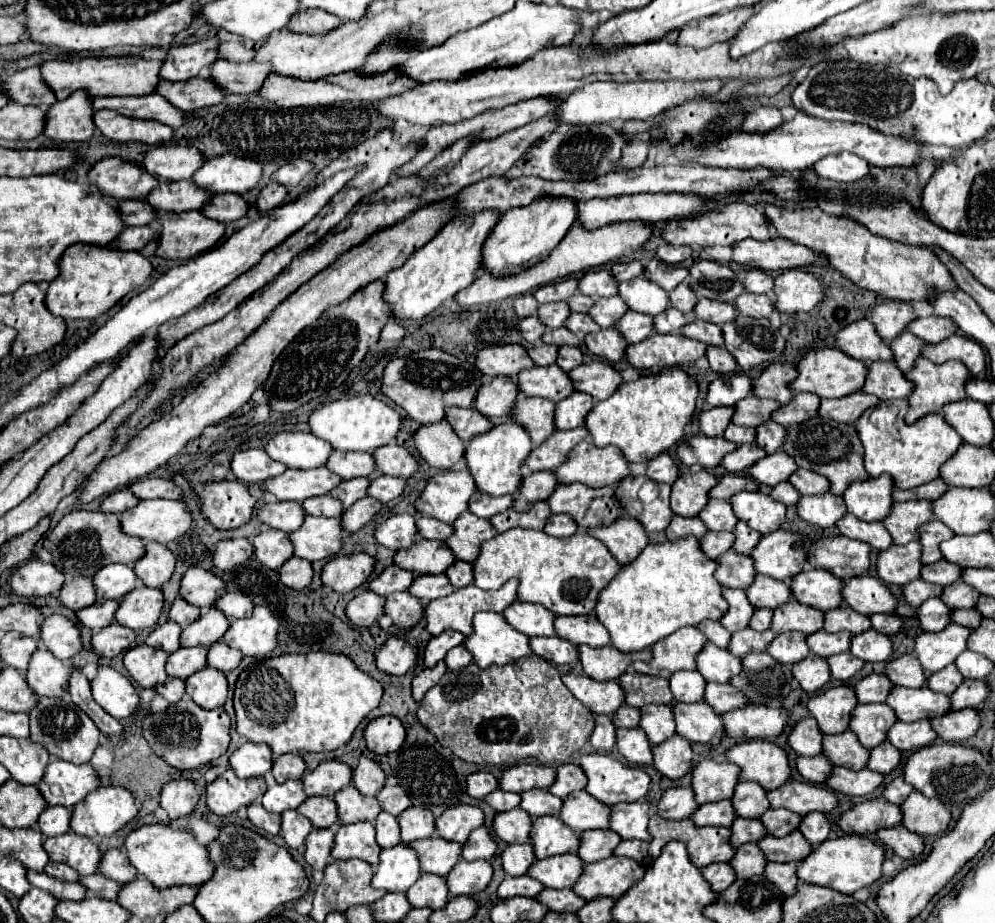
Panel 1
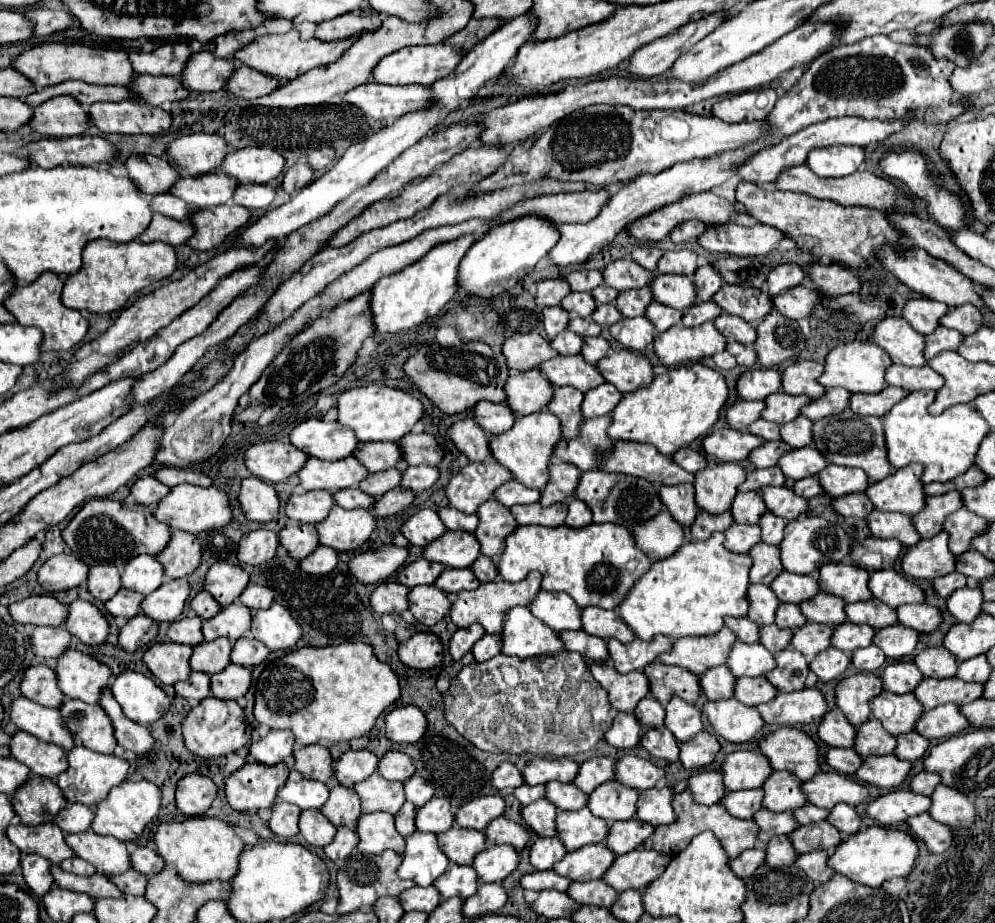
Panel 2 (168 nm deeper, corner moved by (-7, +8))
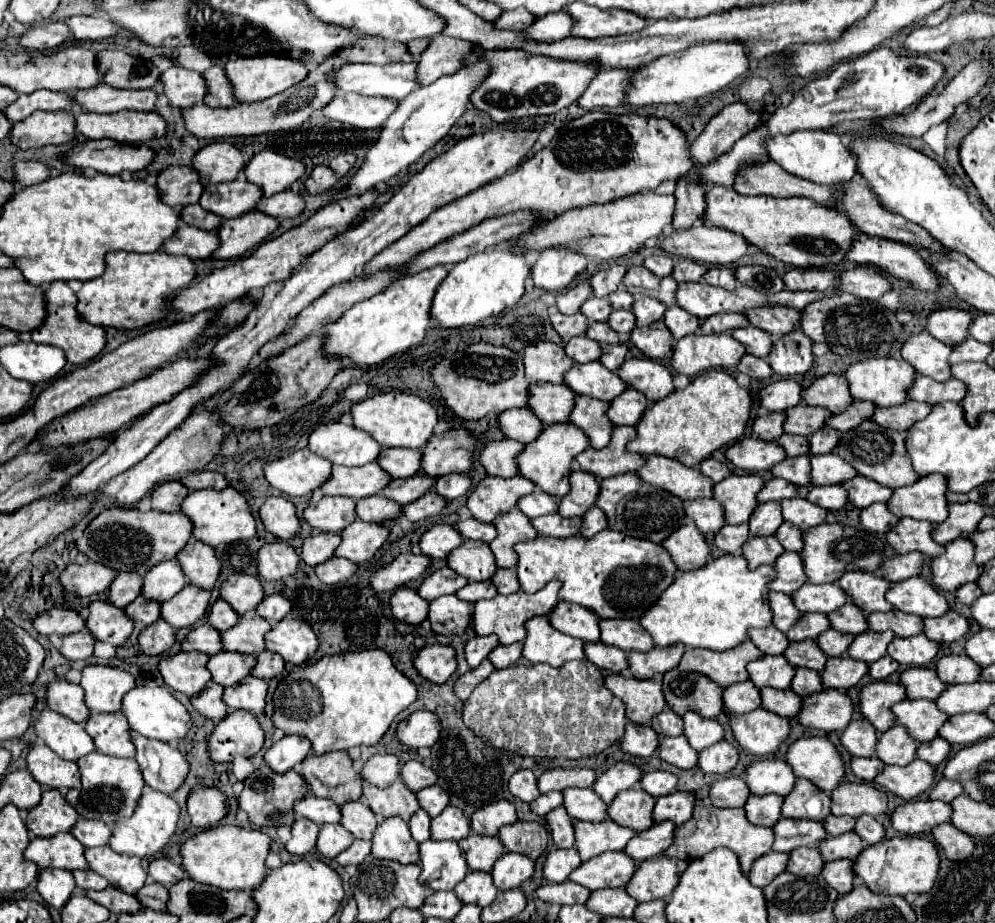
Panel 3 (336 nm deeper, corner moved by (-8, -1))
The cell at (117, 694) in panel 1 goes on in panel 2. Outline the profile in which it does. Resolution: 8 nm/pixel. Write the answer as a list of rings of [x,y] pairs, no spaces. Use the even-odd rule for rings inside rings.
[[[127,670],[113,680],[111,692],[121,704],[125,716],[143,726],[157,722],[171,706],[171,698],[153,678],[133,670]]]

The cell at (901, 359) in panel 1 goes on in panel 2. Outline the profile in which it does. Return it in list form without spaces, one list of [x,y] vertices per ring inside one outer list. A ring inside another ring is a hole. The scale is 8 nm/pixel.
[[[945,326],[935,330],[933,334],[925,336],[925,342],[927,342],[927,346],[925,346],[925,358],[927,360],[935,358],[937,354],[941,354],[945,350],[957,350],[961,346],[963,338],[965,336],[961,336],[957,330],[951,330],[951,328],[945,328]]]

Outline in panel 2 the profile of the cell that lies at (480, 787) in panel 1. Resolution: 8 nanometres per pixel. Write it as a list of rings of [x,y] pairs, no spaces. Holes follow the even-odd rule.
[[[503,762],[495,772],[493,772],[493,786],[497,790],[515,790],[517,786],[525,784],[525,780],[521,778],[521,772],[517,770],[515,764],[511,762]]]

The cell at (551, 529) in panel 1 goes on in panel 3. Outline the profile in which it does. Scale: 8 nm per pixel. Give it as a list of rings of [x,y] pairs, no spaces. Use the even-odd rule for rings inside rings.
[[[590,507],[590,511],[586,511],[586,515],[582,517],[582,529],[580,535],[582,537],[594,537],[598,531],[606,529],[606,515],[602,515],[602,511],[598,511],[598,507]]]

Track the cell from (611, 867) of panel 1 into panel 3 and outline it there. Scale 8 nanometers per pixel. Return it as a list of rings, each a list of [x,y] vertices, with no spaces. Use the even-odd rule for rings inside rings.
[[[652,857],[642,861],[630,883],[624,887],[632,899],[652,901],[666,899],[678,885],[680,873],[688,867],[686,861],[674,861],[670,857]]]

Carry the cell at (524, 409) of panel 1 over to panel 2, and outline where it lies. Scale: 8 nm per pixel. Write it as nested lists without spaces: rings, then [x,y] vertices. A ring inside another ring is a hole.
[[[571,386],[555,388],[553,400],[551,400],[547,410],[553,412],[561,420],[563,438],[577,436],[577,430],[581,428],[581,422],[585,420],[581,414],[581,402],[583,402],[581,390],[573,390]]]

